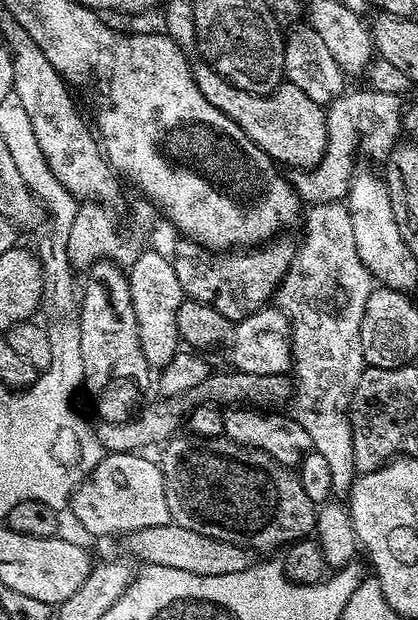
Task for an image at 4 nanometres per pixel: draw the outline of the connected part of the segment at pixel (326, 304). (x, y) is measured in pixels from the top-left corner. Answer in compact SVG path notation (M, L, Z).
M343 202L318 203L309 206L303 218L304 240L299 240L296 257L286 277L276 288L274 303L284 312L283 318L290 324L292 340L291 374L294 376L294 394L290 400L291 414L298 425L306 429L312 442L312 450L322 453L326 465L330 465L332 495L344 497L352 490L358 478L354 461L353 434L348 412L355 387L362 377L366 364L362 357L362 313L374 286L372 275L358 257L358 245L354 245L354 225L350 225L350 213Z

